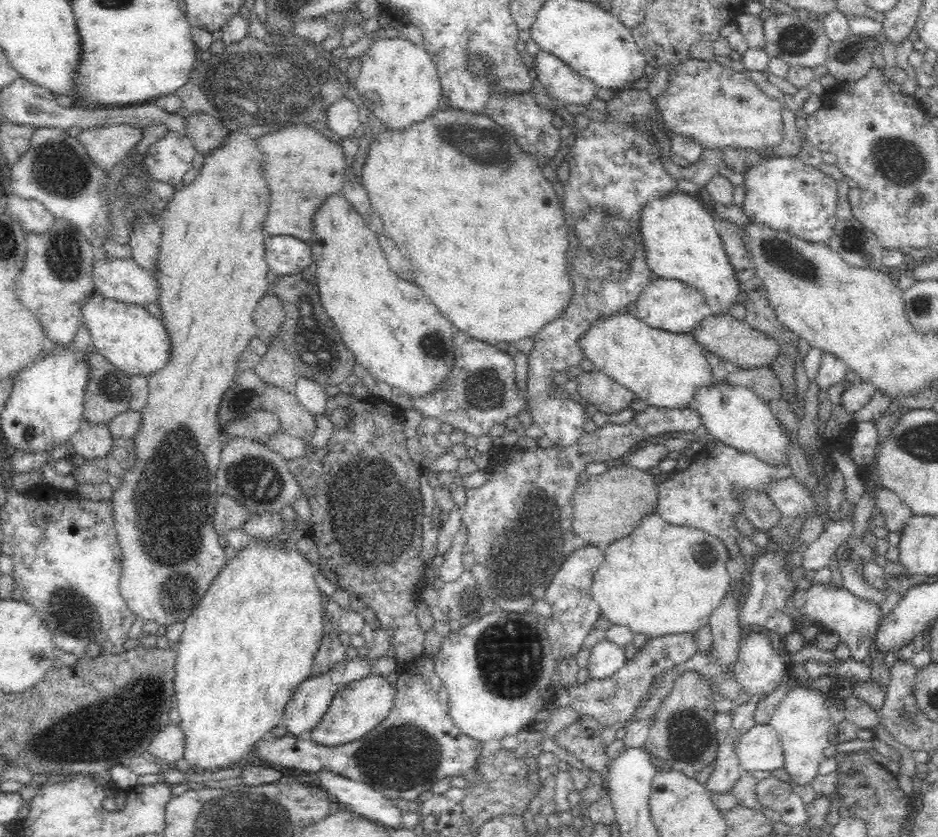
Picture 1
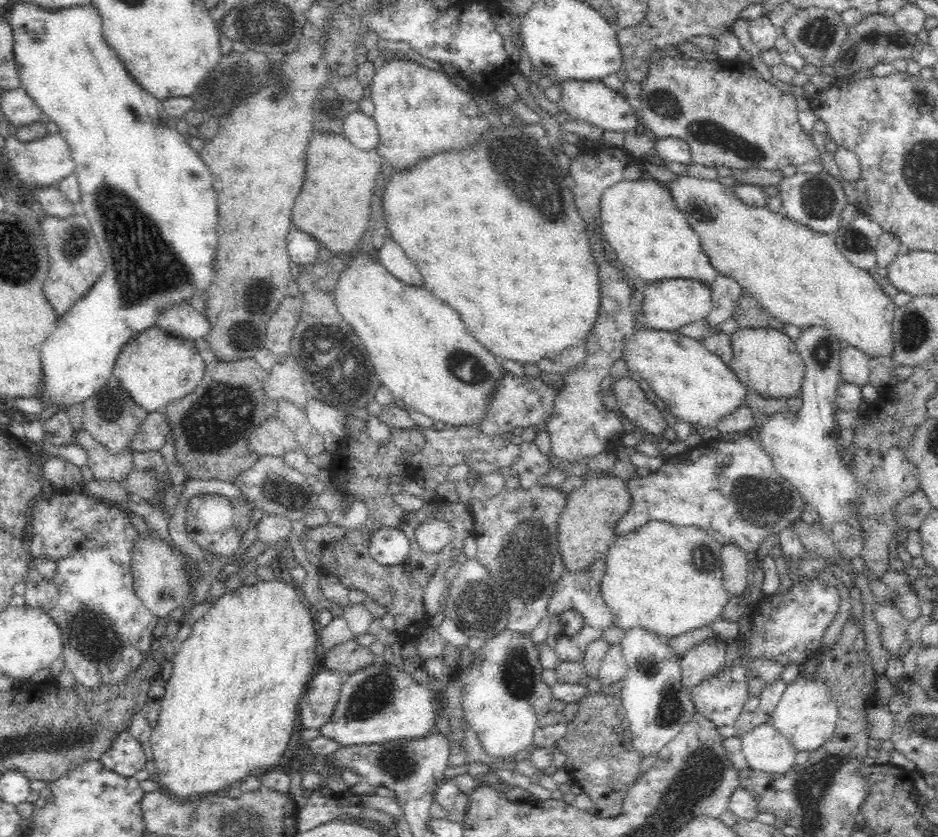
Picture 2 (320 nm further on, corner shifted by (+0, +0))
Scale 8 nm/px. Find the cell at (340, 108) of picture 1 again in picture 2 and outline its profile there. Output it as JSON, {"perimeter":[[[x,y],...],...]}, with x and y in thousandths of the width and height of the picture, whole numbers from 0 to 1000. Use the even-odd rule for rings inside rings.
{"perimeter":[[[383,130],[372,134],[364,146],[366,161],[383,179],[398,179],[403,172],[399,142]]]}

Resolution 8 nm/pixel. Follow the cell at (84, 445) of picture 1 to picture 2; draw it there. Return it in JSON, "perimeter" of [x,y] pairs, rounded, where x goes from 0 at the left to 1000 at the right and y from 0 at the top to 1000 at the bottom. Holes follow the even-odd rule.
{"perimeter":[[[90,513],[79,519],[78,528],[91,538],[93,557],[99,565],[99,571],[127,575],[141,559],[143,538],[140,534],[132,534],[129,539],[117,541],[109,529],[101,526]]]}

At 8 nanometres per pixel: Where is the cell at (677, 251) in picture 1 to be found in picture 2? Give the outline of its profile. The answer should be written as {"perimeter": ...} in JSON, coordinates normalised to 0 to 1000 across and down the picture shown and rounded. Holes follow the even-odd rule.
{"perimeter":[[[692,211],[676,216],[665,215],[648,225],[642,232],[642,237],[644,239],[640,241],[640,246],[642,246],[640,249],[642,252],[641,275],[649,289],[654,307],[661,317],[670,315],[679,330],[692,338],[719,332],[744,335],[755,341],[762,336],[765,324],[759,317],[755,302],[751,300],[744,278],[731,263],[731,258],[721,243],[716,228],[707,219]]]}

